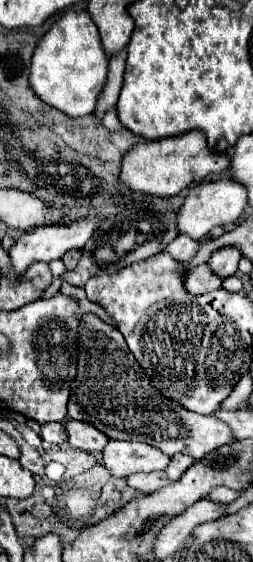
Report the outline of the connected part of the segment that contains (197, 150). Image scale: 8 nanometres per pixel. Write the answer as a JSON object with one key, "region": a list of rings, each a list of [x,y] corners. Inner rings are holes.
{"region":[[[189,131],[179,137],[165,137],[165,139],[157,139],[157,141],[139,141],[123,157],[119,181],[141,193],[171,197],[171,195],[181,193],[191,183],[201,181],[201,179],[209,177],[211,173],[223,173],[227,169],[229,169],[227,153],[209,149],[203,131]]]}

